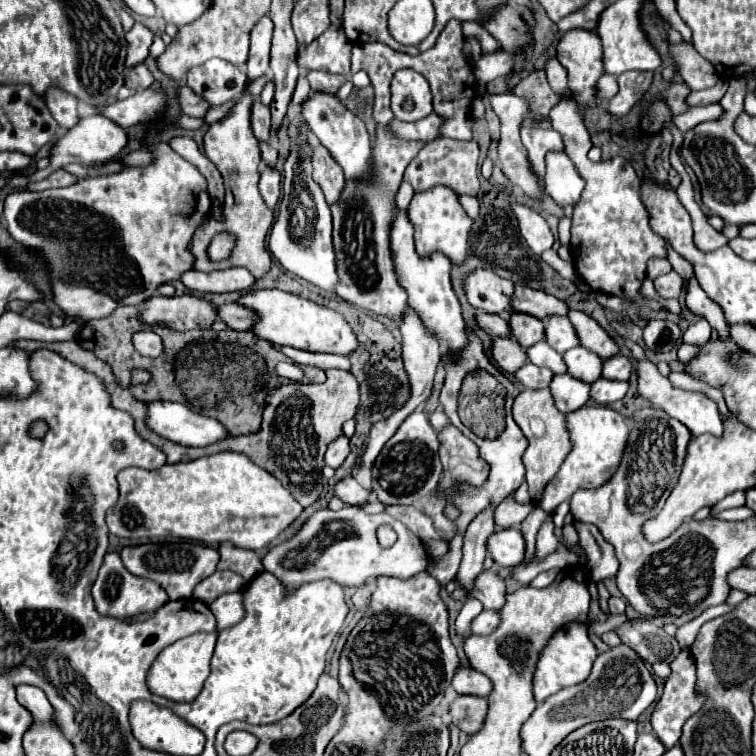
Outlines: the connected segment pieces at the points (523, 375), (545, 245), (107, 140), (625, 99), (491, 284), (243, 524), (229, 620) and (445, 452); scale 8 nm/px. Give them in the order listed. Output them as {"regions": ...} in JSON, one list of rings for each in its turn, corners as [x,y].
{"regions":[[[[526,362],[526,366],[520,368],[514,376],[520,380],[524,388],[548,388],[554,378],[554,372],[548,368],[538,368],[532,362]]],[[[512,202],[510,208],[512,208],[512,212],[514,212],[516,220],[518,220],[520,234],[524,236],[529,250],[534,250],[534,254],[542,254],[544,250],[548,250],[552,246],[554,238],[552,238],[552,232],[548,228],[546,220],[526,204]]],[[[92,114],[92,116],[80,118],[80,122],[78,122],[74,128],[66,130],[66,134],[62,134],[62,136],[52,144],[52,148],[50,148],[50,166],[37,170],[31,176],[14,176],[9,179],[7,186],[12,189],[24,188],[29,182],[43,180],[52,174],[52,172],[58,170],[58,168],[62,168],[62,166],[66,166],[66,164],[72,164],[72,162],[82,164],[82,166],[102,164],[102,162],[106,162],[106,160],[116,158],[116,156],[120,154],[120,150],[126,146],[126,142],[128,142],[126,132],[124,132],[120,126],[108,122],[108,118],[104,118],[104,116],[100,116],[100,114]]],[[[624,72],[618,78],[620,84],[620,92],[610,100],[608,112],[616,114],[616,116],[624,116],[636,102],[642,100],[642,80],[644,80],[644,94],[648,90],[648,86],[652,84],[654,72]]],[[[476,270],[464,282],[468,302],[480,310],[490,314],[512,314],[512,296],[514,296],[514,282],[496,276],[490,270]]],[[[220,452],[214,456],[198,458],[192,462],[164,464],[158,470],[124,468],[118,474],[120,500],[106,514],[110,534],[120,538],[154,538],[154,536],[174,536],[182,540],[196,540],[208,546],[232,542],[246,550],[264,550],[282,530],[286,530],[296,516],[304,510],[292,494],[280,484],[278,478],[258,468],[248,456],[236,452]]],[[[232,592],[232,594],[224,594],[222,598],[218,598],[209,605],[211,612],[218,620],[218,630],[232,628],[244,618],[246,612],[244,612],[242,600],[244,600],[242,592]]],[[[448,426],[440,432],[440,460],[444,466],[444,486],[438,486],[438,490],[446,492],[448,488],[456,486],[456,482],[482,486],[488,480],[488,462],[480,458],[478,446],[456,426]]]]}

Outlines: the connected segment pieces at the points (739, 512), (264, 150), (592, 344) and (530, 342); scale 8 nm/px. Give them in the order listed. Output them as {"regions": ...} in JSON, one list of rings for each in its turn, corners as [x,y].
{"regions":[[[[742,506],[742,508],[732,508],[732,510],[724,510],[724,512],[720,512],[716,518],[720,518],[720,520],[744,520],[744,518],[750,518],[754,512],[750,510],[750,508],[746,508],[746,506]]],[[[259,142],[261,150],[261,158],[268,166],[275,166],[278,160],[278,152],[272,152],[272,147],[269,147],[269,144],[266,142]]],[[[570,310],[568,318],[576,326],[580,344],[584,348],[600,354],[604,360],[612,358],[612,356],[616,356],[620,352],[618,344],[608,336],[608,332],[594,318],[590,318],[588,314],[578,312],[578,310]]],[[[516,312],[510,316],[510,328],[512,328],[512,336],[520,342],[520,346],[524,346],[524,350],[544,340],[544,322],[534,316]]]]}

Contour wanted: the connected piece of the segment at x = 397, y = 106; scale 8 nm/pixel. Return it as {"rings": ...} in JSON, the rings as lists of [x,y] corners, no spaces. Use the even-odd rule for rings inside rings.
{"rings":[[[398,70],[392,80],[392,110],[398,120],[414,122],[432,112],[432,92],[424,76],[414,70]],[[412,100],[412,110],[404,110],[404,102]]]}

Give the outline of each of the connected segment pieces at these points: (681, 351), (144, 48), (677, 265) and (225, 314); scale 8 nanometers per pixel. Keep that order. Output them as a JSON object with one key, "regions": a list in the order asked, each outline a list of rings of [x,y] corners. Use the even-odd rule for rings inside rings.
{"regions":[[[[682,343],[678,348],[677,356],[682,363],[687,363],[690,359],[696,356],[697,353],[697,346]]],[[[138,22],[132,26],[132,30],[126,32],[126,40],[128,40],[126,66],[128,68],[132,68],[132,66],[136,66],[148,58],[152,38],[154,38],[154,34],[144,24],[138,24]]],[[[666,242],[666,248],[668,248],[668,254],[666,254],[666,258],[670,260],[670,264],[672,264],[672,268],[684,278],[684,280],[688,280],[690,278],[690,274],[694,274],[694,270],[692,270],[692,264],[688,262],[688,260],[684,260],[672,246],[670,246],[670,242]]],[[[238,304],[218,306],[218,318],[224,320],[232,330],[248,330],[254,322],[258,322],[258,314],[252,308]]]]}

